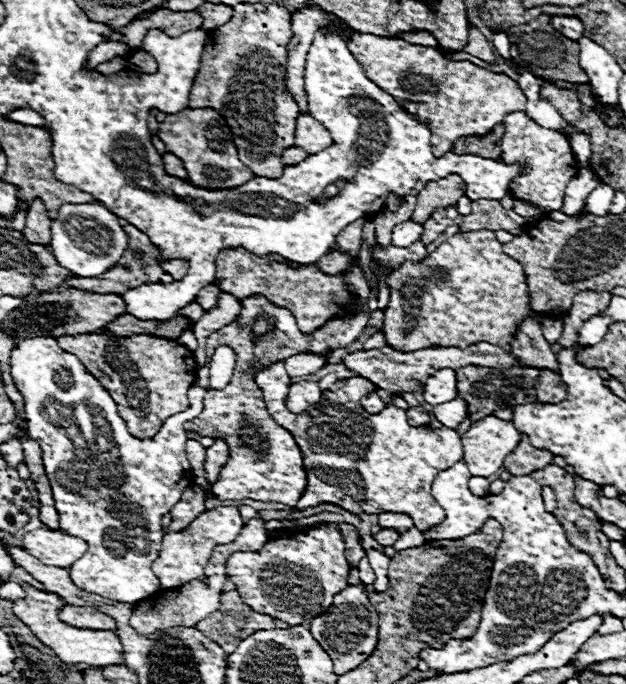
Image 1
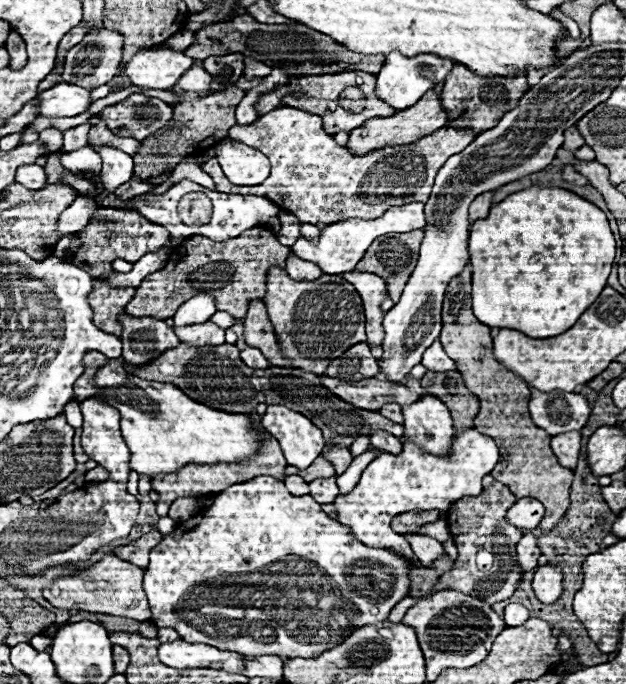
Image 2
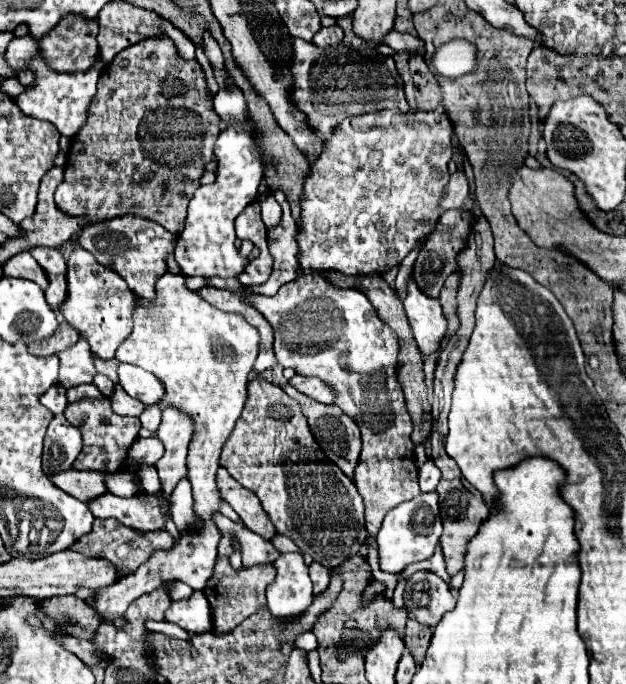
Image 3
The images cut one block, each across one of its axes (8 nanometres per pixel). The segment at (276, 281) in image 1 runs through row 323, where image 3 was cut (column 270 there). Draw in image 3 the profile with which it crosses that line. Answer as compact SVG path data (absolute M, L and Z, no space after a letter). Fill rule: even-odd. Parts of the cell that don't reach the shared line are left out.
M320 274L290 282L276 296L246 294L244 302L262 312L270 322L278 364L294 368L296 374L324 380L334 392L334 404L358 424L362 454L354 470L354 484L364 498L366 530L374 538L384 516L396 504L420 494L410 438L412 422L396 380L396 334L378 320L376 310L360 290L342 290ZM294 346L302 346L308 358L294 358Z

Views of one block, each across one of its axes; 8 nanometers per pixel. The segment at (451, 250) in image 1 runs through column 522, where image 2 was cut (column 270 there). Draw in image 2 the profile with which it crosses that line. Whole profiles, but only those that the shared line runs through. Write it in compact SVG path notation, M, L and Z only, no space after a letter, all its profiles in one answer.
M270 268L264 304L274 324L282 354L292 360L294 368L324 374L326 366L344 350L366 342L364 306L350 282L338 282L340 276L324 274L314 282L296 282L280 268Z

